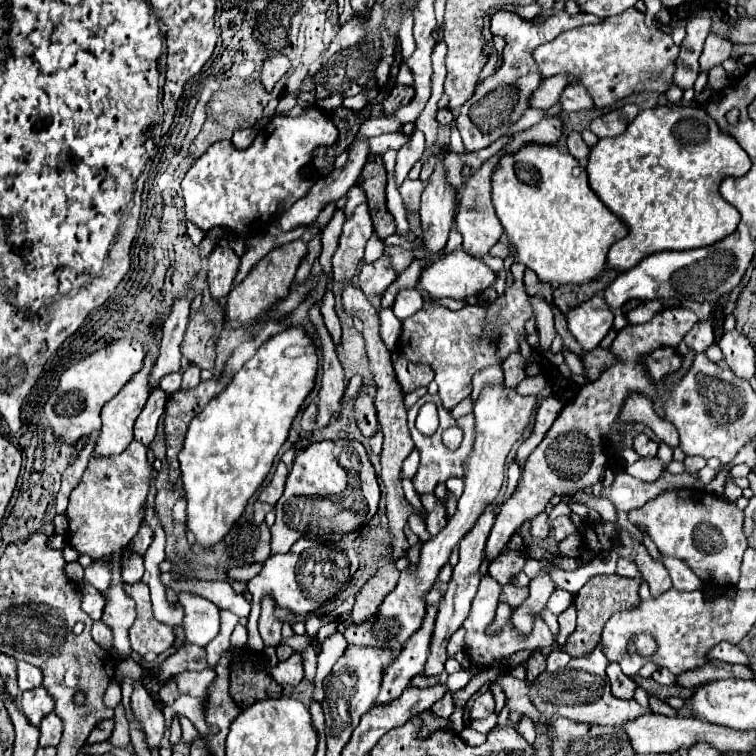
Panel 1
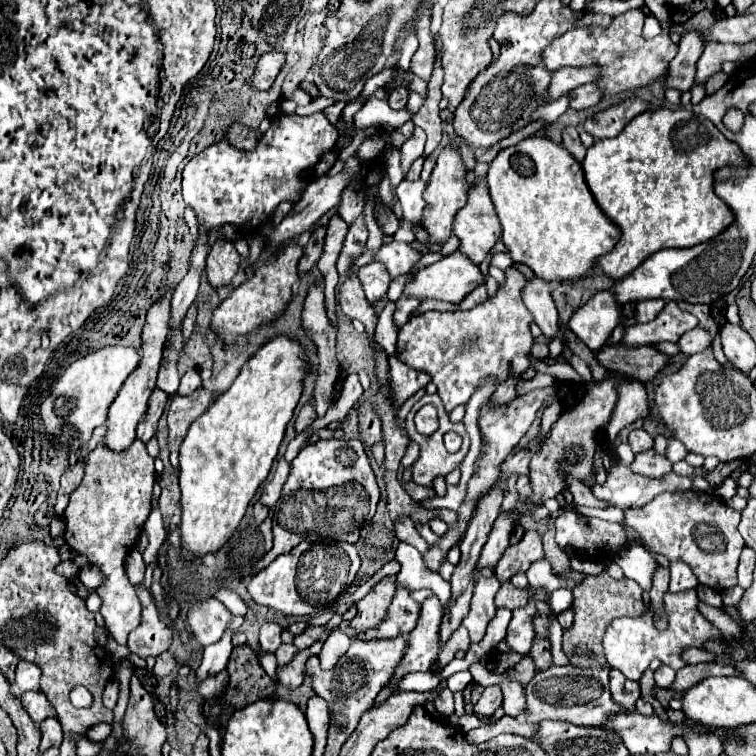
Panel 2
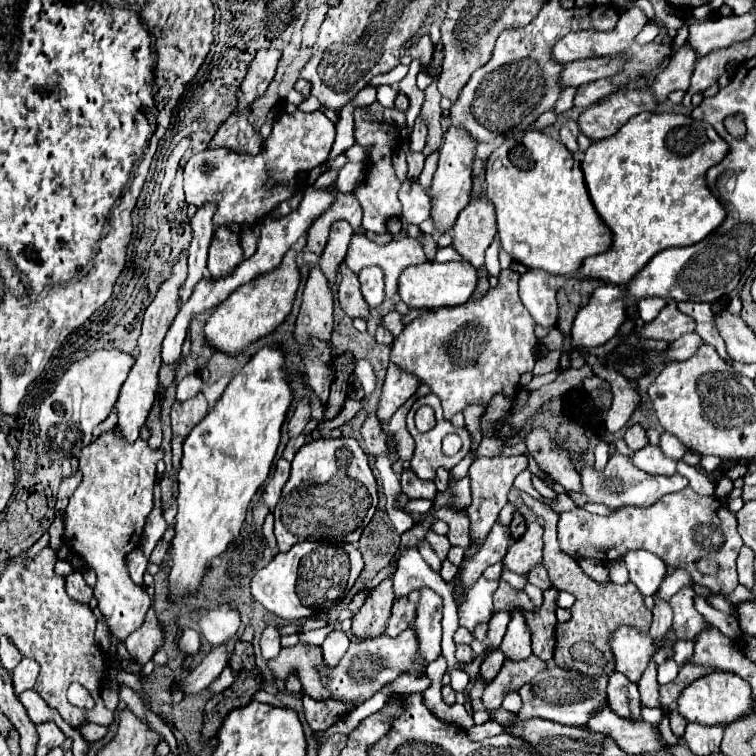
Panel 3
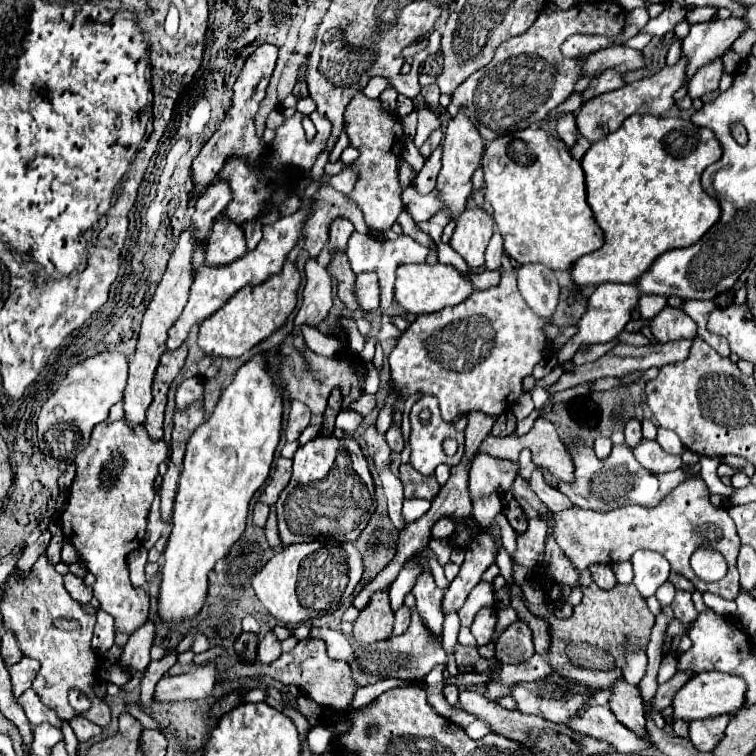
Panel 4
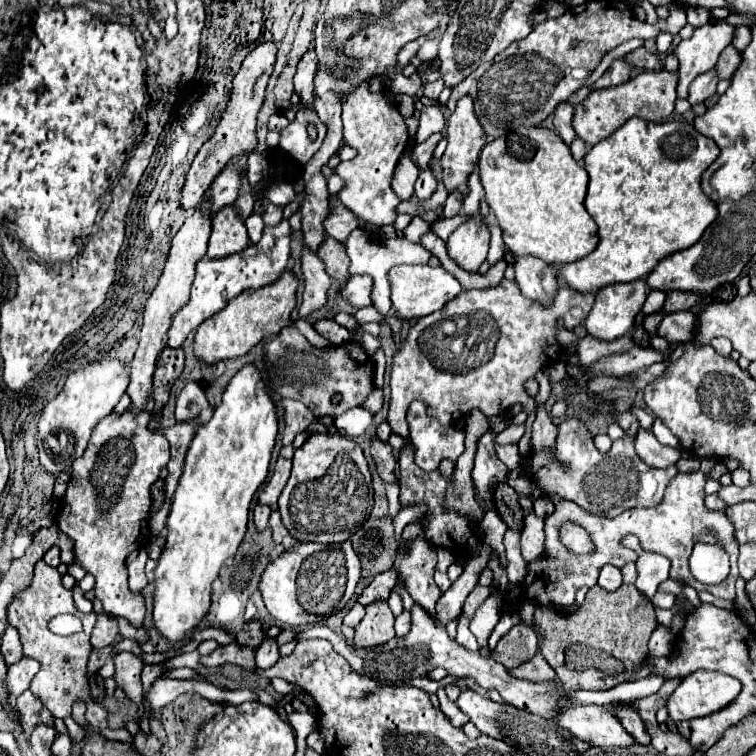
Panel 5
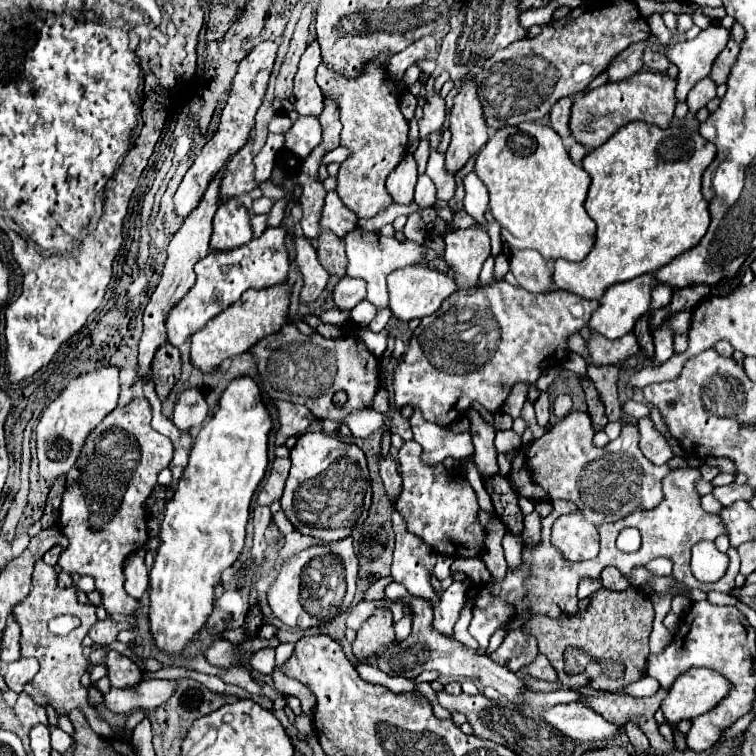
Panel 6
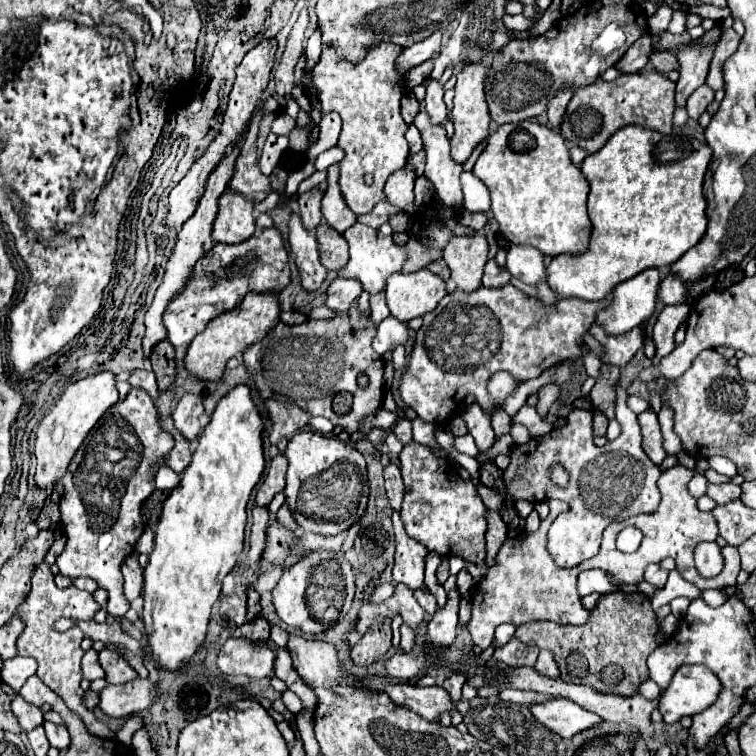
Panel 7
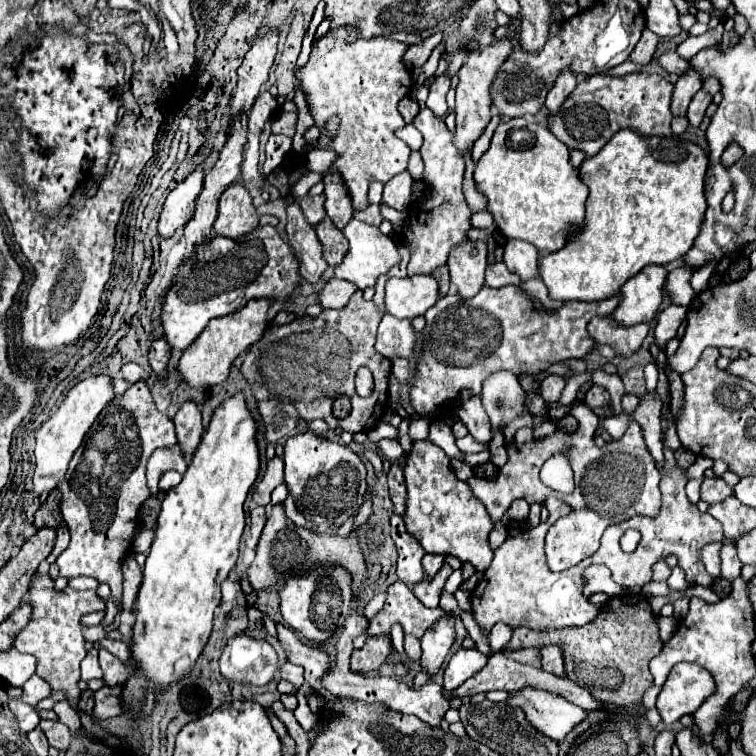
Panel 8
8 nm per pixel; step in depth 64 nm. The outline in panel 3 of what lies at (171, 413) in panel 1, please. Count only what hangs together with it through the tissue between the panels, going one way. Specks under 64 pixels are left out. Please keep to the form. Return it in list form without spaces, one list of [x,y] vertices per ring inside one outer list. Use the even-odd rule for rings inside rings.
[[[198,394],[182,404],[172,406],[172,474],[178,474],[182,460],[182,444],[190,430],[208,414],[208,404],[204,394]]]

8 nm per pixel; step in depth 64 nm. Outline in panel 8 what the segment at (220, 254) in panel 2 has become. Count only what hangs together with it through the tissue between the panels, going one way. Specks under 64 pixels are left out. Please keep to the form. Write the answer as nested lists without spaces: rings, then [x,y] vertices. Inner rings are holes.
[[[242,182],[230,184],[220,196],[220,210],[214,222],[218,236],[238,238],[258,226],[258,214],[252,206],[252,196]]]

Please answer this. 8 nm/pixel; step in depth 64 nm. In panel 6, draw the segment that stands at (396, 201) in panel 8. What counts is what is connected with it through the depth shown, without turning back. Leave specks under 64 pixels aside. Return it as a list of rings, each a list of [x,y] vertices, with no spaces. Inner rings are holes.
[[[408,152],[398,168],[388,176],[386,190],[398,204],[412,204],[414,202],[414,186],[416,186],[416,162]]]

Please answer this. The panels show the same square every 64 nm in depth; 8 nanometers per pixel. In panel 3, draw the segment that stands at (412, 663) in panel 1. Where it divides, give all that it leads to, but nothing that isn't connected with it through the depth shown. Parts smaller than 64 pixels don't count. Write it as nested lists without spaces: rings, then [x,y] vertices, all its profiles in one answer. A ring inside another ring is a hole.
[[[422,586],[418,592],[420,592],[420,602],[416,608],[414,630],[418,630],[422,656],[426,656],[426,662],[432,662],[440,656],[442,598],[428,586]]]

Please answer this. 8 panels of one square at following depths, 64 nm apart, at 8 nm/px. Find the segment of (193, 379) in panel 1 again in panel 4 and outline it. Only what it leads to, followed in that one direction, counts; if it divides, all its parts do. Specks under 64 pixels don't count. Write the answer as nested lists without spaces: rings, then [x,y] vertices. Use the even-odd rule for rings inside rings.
[[[188,378],[178,386],[176,408],[186,410],[190,404],[202,402],[202,400],[204,400],[204,388],[202,388],[202,380],[200,378]]]

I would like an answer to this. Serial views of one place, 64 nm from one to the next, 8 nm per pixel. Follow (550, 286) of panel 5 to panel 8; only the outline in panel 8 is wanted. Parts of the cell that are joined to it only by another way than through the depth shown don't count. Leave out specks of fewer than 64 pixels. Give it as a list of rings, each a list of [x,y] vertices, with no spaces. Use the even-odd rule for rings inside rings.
[[[508,240],[504,246],[504,264],[522,280],[530,280],[538,276],[538,254],[538,248],[526,240]]]

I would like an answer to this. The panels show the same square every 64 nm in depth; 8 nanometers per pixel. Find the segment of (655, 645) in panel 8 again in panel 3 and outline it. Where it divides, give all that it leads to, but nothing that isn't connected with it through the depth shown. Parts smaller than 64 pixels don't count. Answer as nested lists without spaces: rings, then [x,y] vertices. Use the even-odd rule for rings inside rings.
[[[520,492],[524,504],[542,518],[542,526],[544,526],[544,566],[550,574],[550,580],[556,588],[568,590],[576,596],[576,602],[572,606],[572,618],[564,624],[556,624],[556,648],[554,648],[554,662],[564,668],[564,670],[572,670],[578,674],[594,674],[598,672],[598,676],[606,674],[614,674],[616,672],[616,660],[610,648],[610,636],[616,628],[620,626],[632,626],[638,632],[646,632],[652,624],[652,612],[644,606],[644,596],[640,594],[640,590],[628,582],[628,584],[598,584],[594,580],[590,580],[582,568],[576,564],[574,558],[570,558],[568,554],[564,554],[558,548],[558,540],[556,540],[556,522],[558,522],[558,514],[554,510],[550,510],[544,502],[532,498],[526,492]],[[500,580],[500,586],[498,586],[498,590],[494,592],[494,610],[496,610],[496,612],[513,611],[519,606],[526,611],[536,610],[524,590],[512,588],[510,584],[506,584],[504,580]]]

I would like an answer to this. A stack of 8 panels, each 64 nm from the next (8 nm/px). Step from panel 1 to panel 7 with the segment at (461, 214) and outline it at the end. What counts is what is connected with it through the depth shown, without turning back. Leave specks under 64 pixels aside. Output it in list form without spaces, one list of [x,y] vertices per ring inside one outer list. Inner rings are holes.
[[[482,234],[472,238],[454,236],[444,248],[444,260],[452,272],[452,280],[464,292],[474,292],[482,284],[484,264],[488,260],[488,242]]]

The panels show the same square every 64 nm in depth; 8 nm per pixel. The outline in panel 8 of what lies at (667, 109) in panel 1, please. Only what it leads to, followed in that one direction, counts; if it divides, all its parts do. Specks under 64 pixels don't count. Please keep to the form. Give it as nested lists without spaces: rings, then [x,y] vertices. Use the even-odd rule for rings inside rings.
[[[622,130],[618,134],[612,136],[612,140],[592,158],[586,158],[580,166],[580,180],[588,186],[590,190],[590,196],[586,200],[586,216],[584,216],[584,224],[578,232],[574,232],[570,236],[570,240],[566,242],[564,248],[556,250],[556,252],[550,252],[546,256],[540,256],[538,260],[538,274],[542,278],[542,282],[546,284],[548,288],[548,294],[552,300],[560,300],[560,302],[570,302],[570,300],[584,300],[584,302],[594,302],[594,300],[606,300],[614,294],[620,292],[620,288],[632,278],[636,276],[644,266],[648,264],[668,264],[672,260],[678,260],[682,258],[694,238],[698,236],[700,232],[700,224],[702,224],[702,218],[704,218],[704,212],[706,212],[706,198],[704,198],[704,176],[706,176],[706,168],[708,168],[708,158],[704,154],[704,150],[692,142],[686,142],[682,138],[676,138],[676,136],[668,136],[668,138],[644,138],[632,130]]]

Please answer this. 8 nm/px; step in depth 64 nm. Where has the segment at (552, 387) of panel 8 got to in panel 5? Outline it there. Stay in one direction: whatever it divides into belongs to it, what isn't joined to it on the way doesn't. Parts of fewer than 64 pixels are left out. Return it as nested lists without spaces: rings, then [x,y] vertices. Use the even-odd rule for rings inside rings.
[[[544,404],[536,408],[536,420],[532,424],[532,450],[542,450],[542,448],[552,448],[554,446],[554,436],[556,436],[556,424],[548,416]]]

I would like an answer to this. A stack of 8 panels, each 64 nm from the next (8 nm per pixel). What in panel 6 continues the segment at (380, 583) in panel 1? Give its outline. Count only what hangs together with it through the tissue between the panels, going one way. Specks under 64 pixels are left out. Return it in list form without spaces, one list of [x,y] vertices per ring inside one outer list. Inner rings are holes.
[[[378,610],[358,630],[356,640],[352,642],[352,652],[358,662],[366,662],[366,658],[374,656],[380,650],[386,650],[392,642],[394,642],[392,612]]]

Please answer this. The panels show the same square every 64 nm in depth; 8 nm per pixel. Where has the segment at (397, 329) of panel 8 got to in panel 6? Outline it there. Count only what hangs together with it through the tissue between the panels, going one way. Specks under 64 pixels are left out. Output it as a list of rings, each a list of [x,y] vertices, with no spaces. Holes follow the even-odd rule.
[[[384,328],[382,332],[366,332],[366,346],[370,348],[370,352],[374,352],[378,358],[382,356],[382,352],[386,350],[386,346],[388,346],[388,338],[392,336],[392,332],[388,330],[388,328]]]

